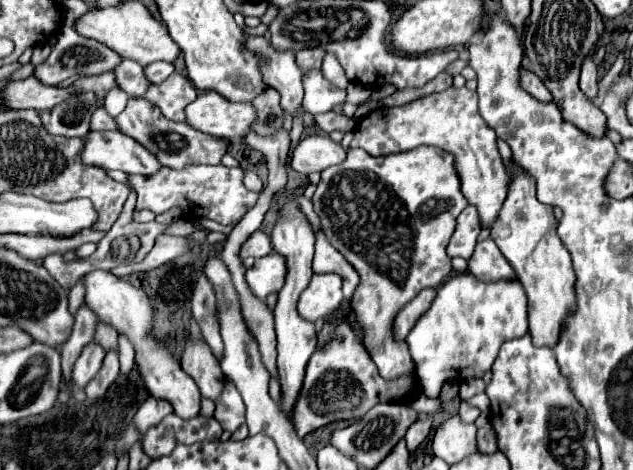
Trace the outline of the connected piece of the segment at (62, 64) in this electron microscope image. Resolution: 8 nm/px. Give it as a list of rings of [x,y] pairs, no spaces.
[[[65,18],[63,28],[59,30],[59,42],[53,46],[49,58],[41,66],[35,68],[35,76],[43,84],[47,84],[47,86],[57,86],[65,78],[71,78],[73,74],[79,74],[79,76],[97,76],[97,74],[103,74],[103,72],[113,72],[121,62],[123,62],[123,56],[119,56],[115,50],[111,50],[109,46],[105,46],[105,44],[101,44],[97,40],[79,36],[73,30],[73,22]]]

